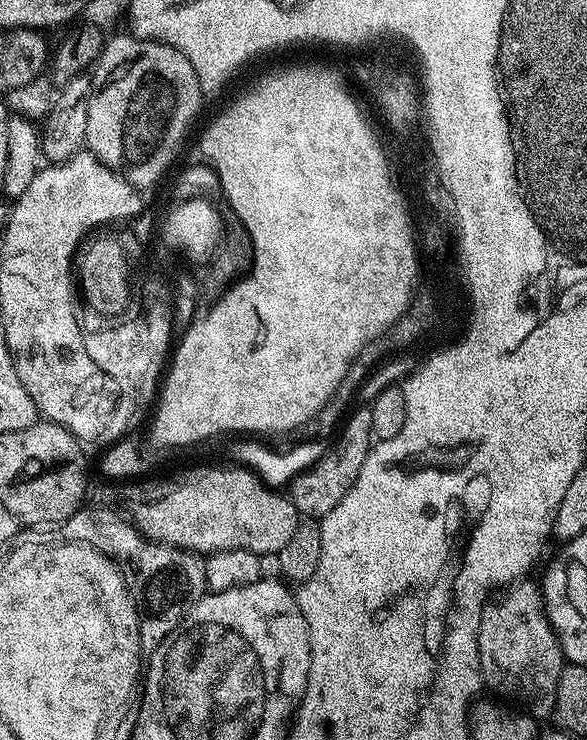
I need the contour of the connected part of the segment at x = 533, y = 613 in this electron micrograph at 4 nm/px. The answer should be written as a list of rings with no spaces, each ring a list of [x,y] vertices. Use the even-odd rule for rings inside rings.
[[[520,582],[511,589],[512,592],[501,604],[489,602],[485,604],[480,621],[478,622],[478,658],[480,659],[480,675],[483,683],[488,684],[505,701],[517,700],[519,707],[525,713],[533,717],[546,718],[552,716],[556,691],[558,690],[558,678],[562,674],[566,663],[564,652],[560,649],[560,643],[552,632],[552,627],[544,614],[541,591],[532,584]]]

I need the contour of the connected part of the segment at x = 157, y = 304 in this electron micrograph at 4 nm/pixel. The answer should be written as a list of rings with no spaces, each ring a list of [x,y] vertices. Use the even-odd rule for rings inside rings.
[[[154,286],[152,290],[154,290],[154,296],[148,296],[148,298],[152,298],[150,300],[152,308],[150,308],[148,316],[142,316],[140,320],[136,320],[128,326],[122,326],[118,330],[106,332],[104,336],[87,338],[87,354],[92,357],[93,362],[106,375],[109,372],[114,374],[114,381],[118,386],[117,405],[113,413],[113,421],[108,430],[98,434],[97,437],[89,438],[86,442],[87,445],[106,446],[129,433],[133,433],[147,410],[149,413],[151,404],[155,401],[160,379],[170,354],[172,346],[170,338],[174,334],[174,327],[171,289],[162,290],[160,286]]]

